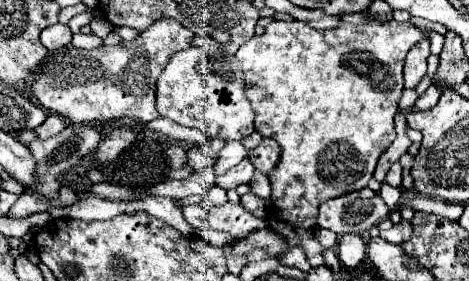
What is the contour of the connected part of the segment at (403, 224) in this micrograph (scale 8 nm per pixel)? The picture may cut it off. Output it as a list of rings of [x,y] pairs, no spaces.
[[[402,220],[398,224],[386,231],[380,231],[380,237],[390,241],[390,243],[401,243],[412,235],[413,228],[409,220]]]

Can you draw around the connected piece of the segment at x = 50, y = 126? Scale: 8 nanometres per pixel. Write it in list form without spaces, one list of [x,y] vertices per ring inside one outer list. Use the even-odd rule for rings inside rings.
[[[50,115],[40,127],[35,129],[36,136],[40,139],[48,139],[48,137],[54,137],[54,135],[58,135],[60,131],[62,131],[66,127],[64,125],[64,121],[60,121],[60,119],[56,119],[54,115]]]

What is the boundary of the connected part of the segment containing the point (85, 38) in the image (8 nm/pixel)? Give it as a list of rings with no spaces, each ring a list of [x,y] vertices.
[[[76,33],[76,35],[72,37],[72,45],[74,45],[74,47],[80,47],[80,49],[94,49],[94,47],[100,47],[100,45],[102,45],[102,39],[96,37],[94,33],[90,33],[90,35]]]

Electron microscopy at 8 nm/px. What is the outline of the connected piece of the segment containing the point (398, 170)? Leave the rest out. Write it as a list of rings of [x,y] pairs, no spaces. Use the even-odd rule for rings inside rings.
[[[398,161],[390,167],[390,171],[386,175],[386,183],[394,185],[394,187],[400,187],[400,183],[402,183],[402,165]]]

